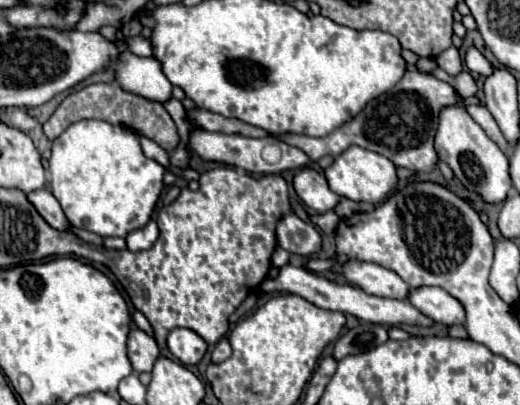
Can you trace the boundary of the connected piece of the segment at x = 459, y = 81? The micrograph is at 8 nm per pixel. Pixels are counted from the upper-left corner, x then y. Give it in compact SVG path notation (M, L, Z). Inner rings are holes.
M437 67L434 69L432 75L442 81L450 83L450 85L454 85L456 91L458 91L462 97L472 97L472 95L476 93L476 82L474 77L470 75L470 71L462 71L462 73L458 73L456 76L450 76L440 67Z

